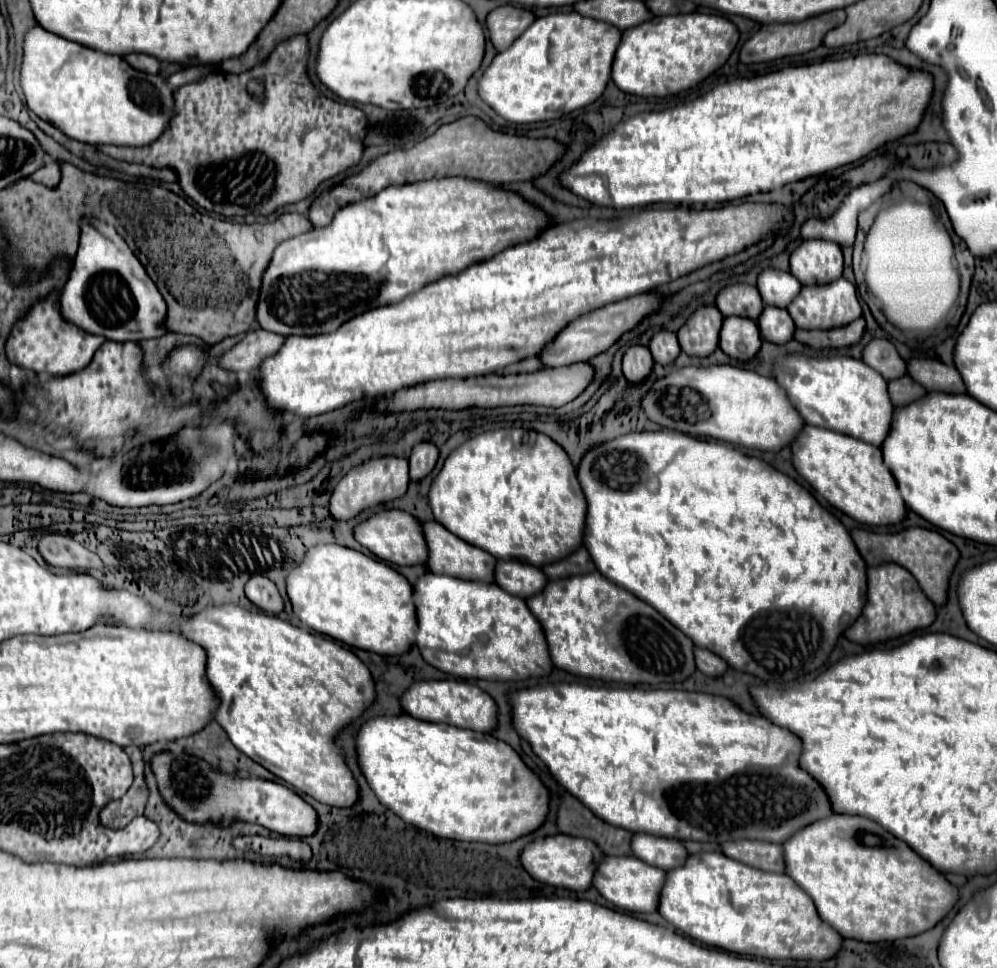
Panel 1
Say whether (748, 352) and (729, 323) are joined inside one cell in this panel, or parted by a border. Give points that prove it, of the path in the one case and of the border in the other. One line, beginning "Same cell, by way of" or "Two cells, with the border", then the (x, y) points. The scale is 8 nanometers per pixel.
Same cell, by way of (735, 353)

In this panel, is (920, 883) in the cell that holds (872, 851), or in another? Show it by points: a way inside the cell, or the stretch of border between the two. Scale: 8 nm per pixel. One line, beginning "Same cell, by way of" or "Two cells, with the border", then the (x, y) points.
Same cell, by way of (891, 856), (905, 879)

